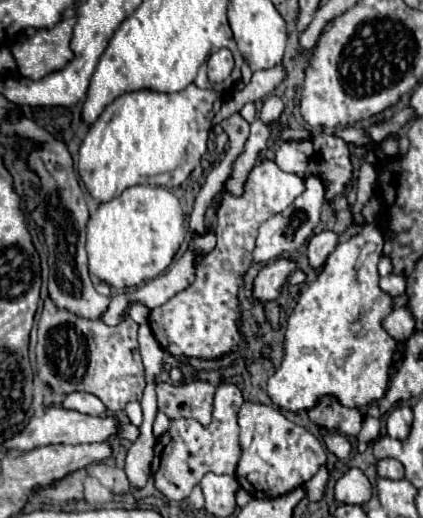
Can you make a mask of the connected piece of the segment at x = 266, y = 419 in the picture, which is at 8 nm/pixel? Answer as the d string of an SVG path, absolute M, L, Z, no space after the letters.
M243 403L241 411L239 411L239 443L241 443L241 459L237 465L237 481L239 485L251 495L251 497L259 497L259 499L269 499L269 497L279 497L285 495L301 485L305 485L323 465L327 465L327 453L325 447L321 445L319 439L315 439L307 429L291 423L289 419L285 419L277 409L261 405L261 403Z

